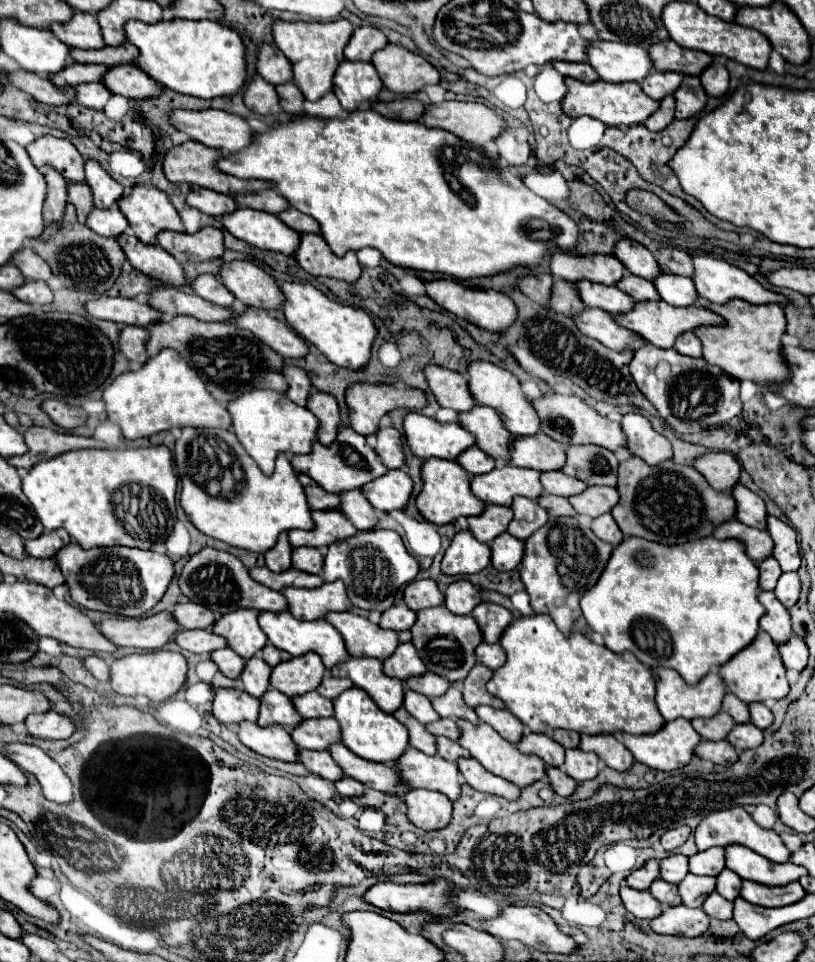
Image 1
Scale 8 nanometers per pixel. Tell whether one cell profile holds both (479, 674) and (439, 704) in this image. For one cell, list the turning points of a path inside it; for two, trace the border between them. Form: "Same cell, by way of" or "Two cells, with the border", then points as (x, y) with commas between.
Two cells, with the border (462, 684), (461, 691), (463, 694), (464, 702), (470, 708), (475, 709)

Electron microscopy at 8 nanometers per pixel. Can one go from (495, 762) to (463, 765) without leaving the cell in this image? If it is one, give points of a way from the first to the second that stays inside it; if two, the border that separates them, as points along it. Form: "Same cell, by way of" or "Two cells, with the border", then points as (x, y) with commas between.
Two cells, with the border (471, 757), (480, 762), (492, 774), (504, 778), (505, 781), (511, 782), (521, 789)

